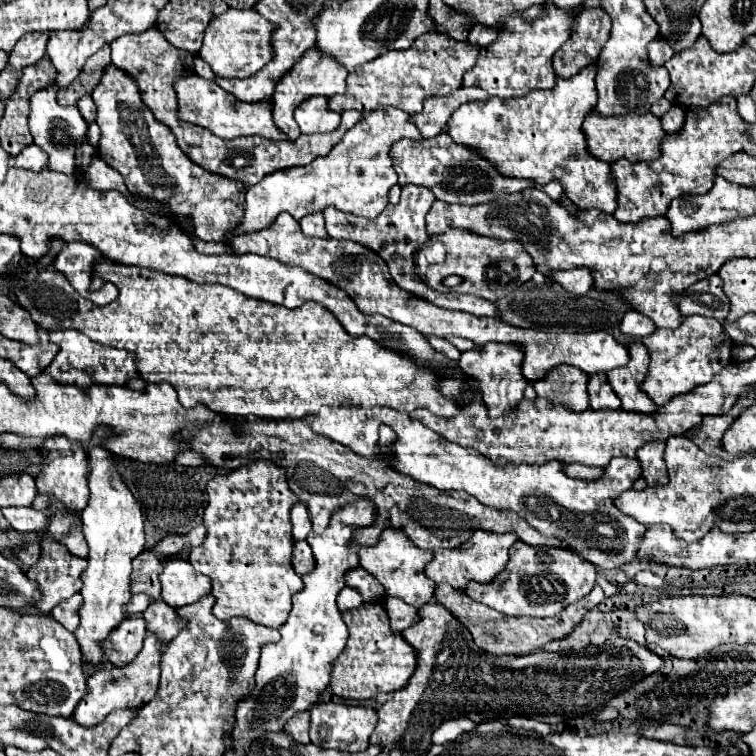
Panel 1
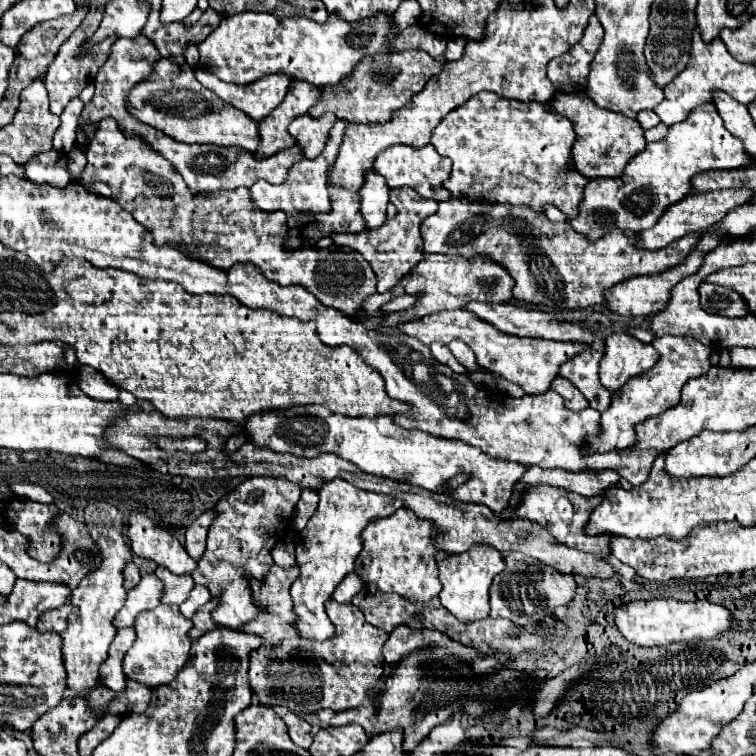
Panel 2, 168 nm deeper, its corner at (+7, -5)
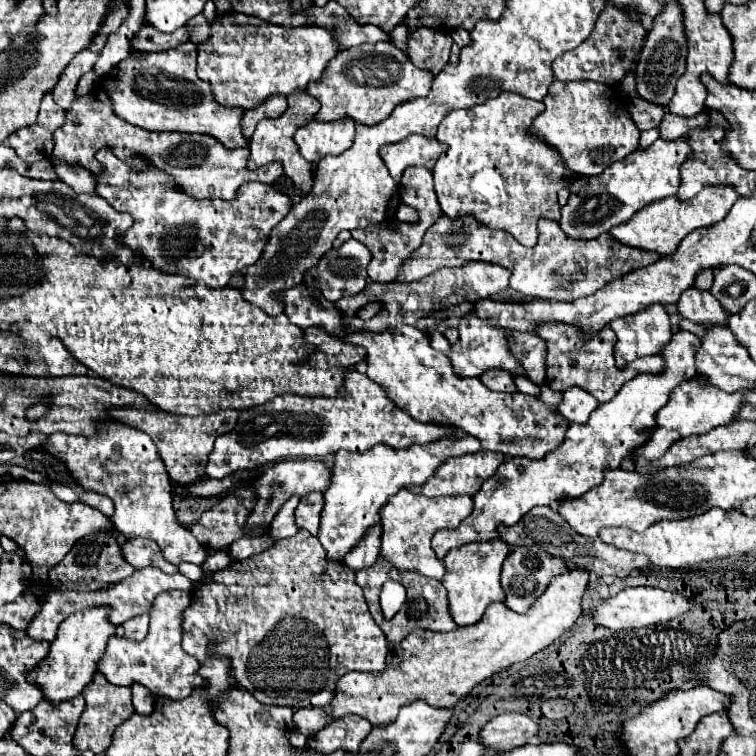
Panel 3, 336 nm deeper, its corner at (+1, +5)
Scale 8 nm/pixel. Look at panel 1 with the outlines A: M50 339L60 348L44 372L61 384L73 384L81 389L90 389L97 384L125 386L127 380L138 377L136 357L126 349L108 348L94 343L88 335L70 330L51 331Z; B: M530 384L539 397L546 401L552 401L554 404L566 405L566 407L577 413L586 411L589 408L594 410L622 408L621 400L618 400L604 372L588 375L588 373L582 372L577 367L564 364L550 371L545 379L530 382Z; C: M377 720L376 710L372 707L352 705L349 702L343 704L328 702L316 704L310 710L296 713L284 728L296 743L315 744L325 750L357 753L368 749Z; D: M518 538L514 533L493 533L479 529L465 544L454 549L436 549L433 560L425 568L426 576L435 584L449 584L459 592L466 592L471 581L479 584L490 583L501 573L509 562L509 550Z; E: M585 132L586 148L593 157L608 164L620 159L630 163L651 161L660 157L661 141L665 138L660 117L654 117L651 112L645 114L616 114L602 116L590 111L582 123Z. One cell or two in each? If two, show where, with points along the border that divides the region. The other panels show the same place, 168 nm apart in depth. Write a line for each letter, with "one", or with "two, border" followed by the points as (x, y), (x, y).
A: one
B: two, border (588, 375), (586, 388), (590, 407)
C: two, border (310, 710), (309, 739), (311, 743)
D: one
E: one

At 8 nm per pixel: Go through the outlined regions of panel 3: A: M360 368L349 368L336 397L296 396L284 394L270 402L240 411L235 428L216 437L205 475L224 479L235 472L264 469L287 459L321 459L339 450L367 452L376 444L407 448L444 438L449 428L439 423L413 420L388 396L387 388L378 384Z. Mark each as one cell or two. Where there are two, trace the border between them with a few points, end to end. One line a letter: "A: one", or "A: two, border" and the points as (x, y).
A: one

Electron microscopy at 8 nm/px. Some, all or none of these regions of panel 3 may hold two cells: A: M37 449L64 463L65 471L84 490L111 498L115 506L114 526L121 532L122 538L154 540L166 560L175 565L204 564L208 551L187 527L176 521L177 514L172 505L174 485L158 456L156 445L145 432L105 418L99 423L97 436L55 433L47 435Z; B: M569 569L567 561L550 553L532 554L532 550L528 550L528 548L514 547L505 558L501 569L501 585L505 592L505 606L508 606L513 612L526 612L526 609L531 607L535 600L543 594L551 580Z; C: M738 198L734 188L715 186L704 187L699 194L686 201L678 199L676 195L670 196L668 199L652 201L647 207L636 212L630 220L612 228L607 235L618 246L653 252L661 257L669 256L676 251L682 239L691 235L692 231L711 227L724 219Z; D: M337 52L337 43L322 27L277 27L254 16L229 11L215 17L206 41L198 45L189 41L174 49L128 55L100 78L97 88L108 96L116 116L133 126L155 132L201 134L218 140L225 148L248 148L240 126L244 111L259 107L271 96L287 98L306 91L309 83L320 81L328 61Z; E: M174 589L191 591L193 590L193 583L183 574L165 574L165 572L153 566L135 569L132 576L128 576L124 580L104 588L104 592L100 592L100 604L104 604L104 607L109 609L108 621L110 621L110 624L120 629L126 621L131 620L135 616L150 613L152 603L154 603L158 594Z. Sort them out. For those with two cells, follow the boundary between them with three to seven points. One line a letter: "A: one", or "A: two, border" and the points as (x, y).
A: one
B: one
C: one
D: two, border (197, 45), (196, 75), (208, 85), (218, 103), (239, 107), (243, 111)
E: one

